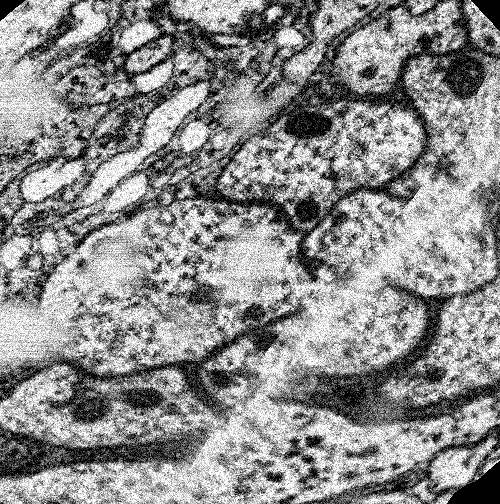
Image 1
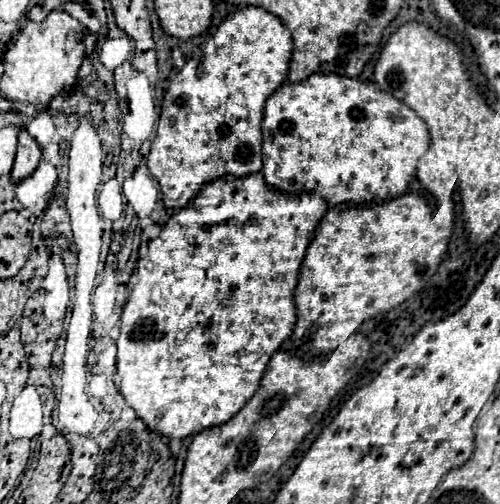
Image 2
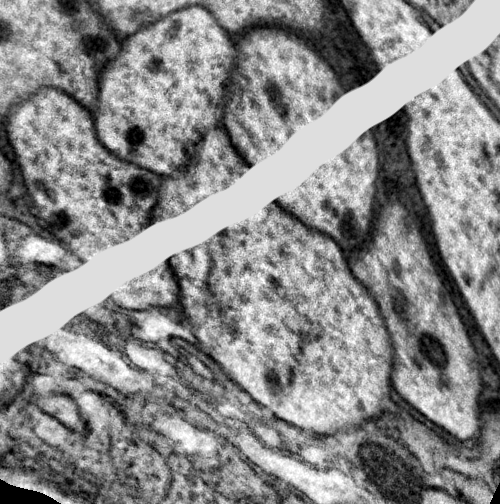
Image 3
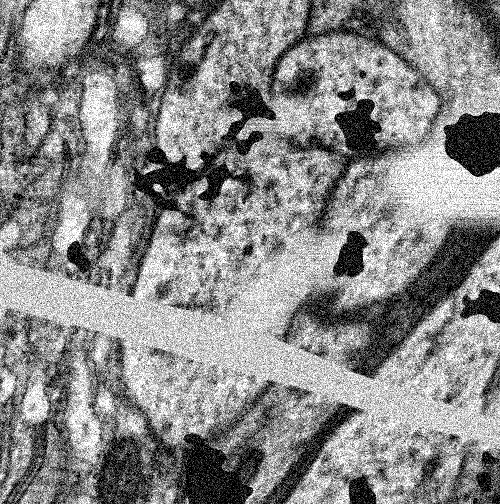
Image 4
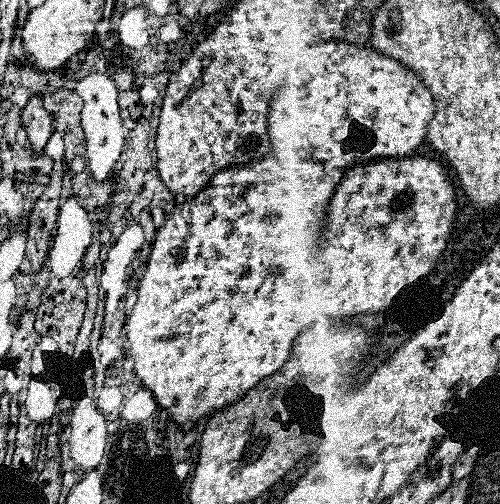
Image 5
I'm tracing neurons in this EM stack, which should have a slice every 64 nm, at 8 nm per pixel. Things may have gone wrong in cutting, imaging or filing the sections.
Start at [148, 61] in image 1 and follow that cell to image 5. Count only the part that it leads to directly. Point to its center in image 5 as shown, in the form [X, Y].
[39, 124]

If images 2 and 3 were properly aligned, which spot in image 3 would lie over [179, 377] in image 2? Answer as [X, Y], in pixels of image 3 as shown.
[336, 376]

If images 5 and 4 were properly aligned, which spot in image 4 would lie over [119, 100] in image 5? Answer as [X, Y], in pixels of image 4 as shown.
[119, 86]

